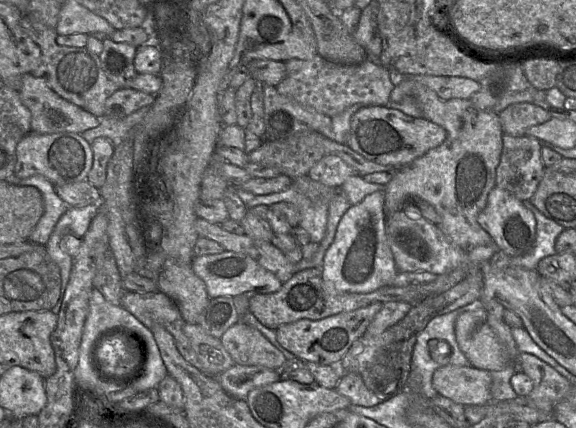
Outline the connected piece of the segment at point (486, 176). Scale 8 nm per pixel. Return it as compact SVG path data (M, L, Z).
M422 85L412 98L422 109L425 119L446 130L447 138L440 146L429 150L410 164L395 168L393 178L384 186L386 214L391 215L402 209L410 197L419 198L435 208L441 217L439 227L456 245L472 249L491 244L493 239L478 223L478 215L485 208L490 191L496 186L496 168L500 162L504 134L499 115L476 108L470 99L442 100L434 91Z

